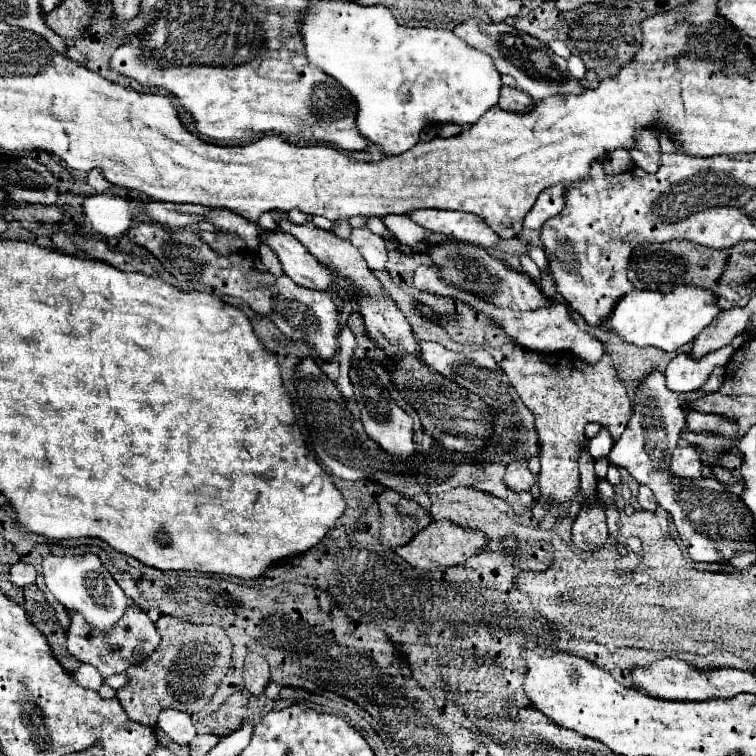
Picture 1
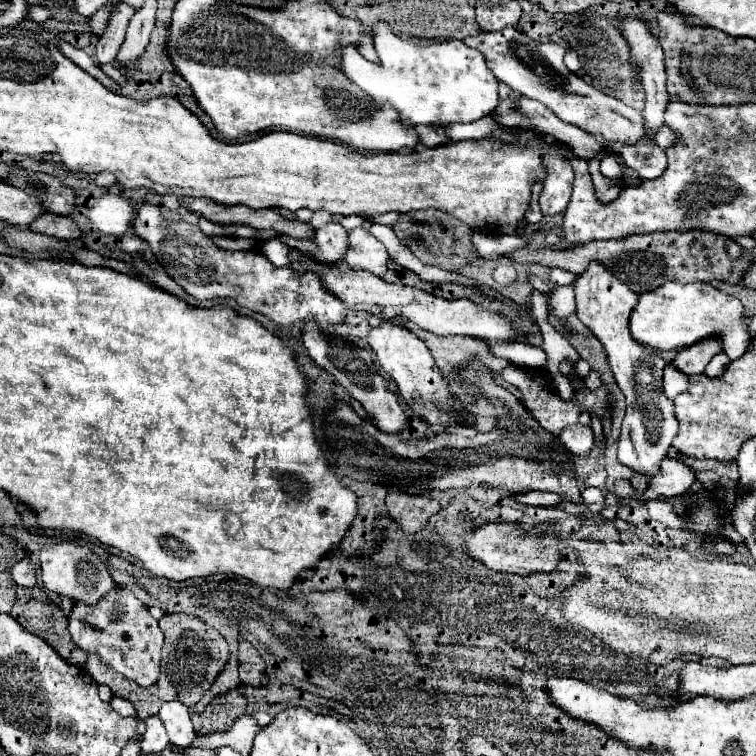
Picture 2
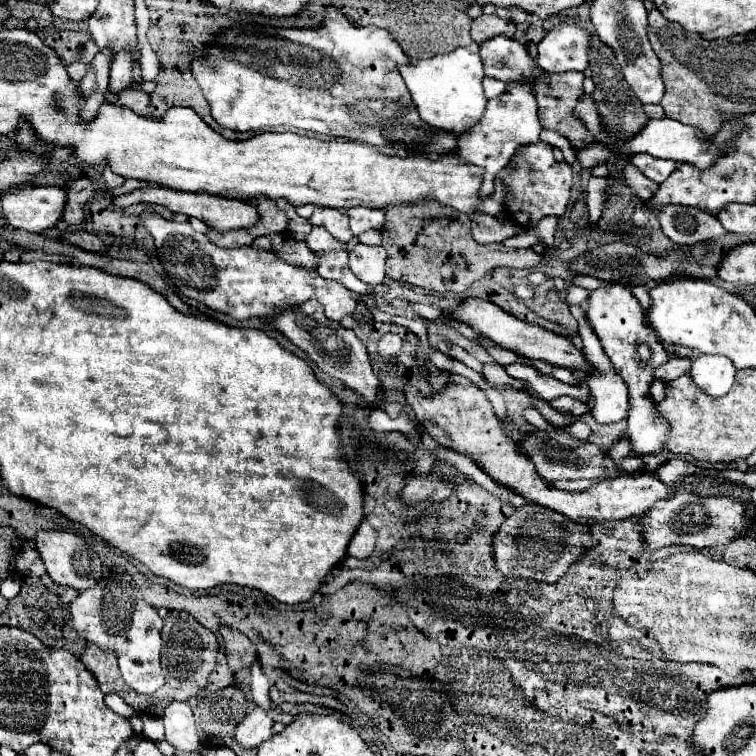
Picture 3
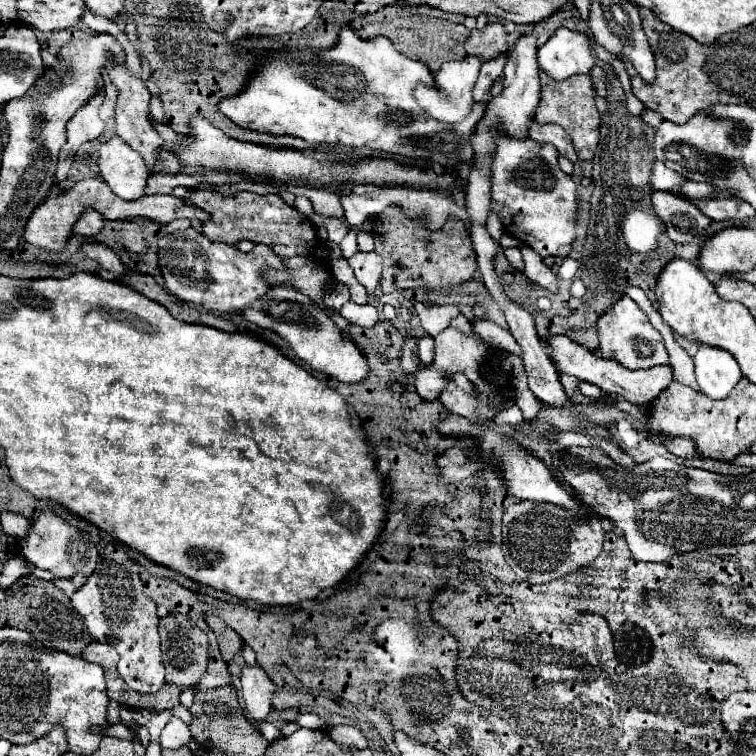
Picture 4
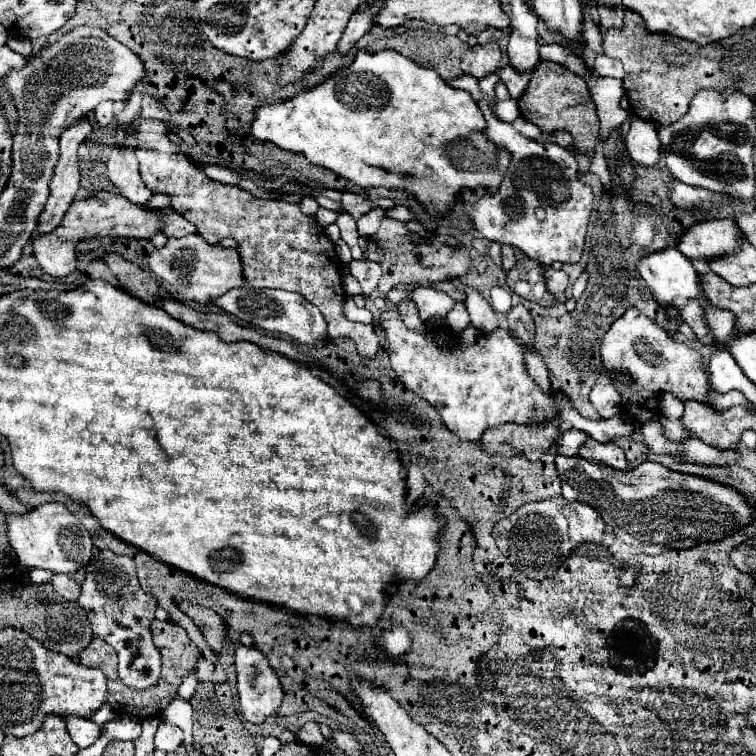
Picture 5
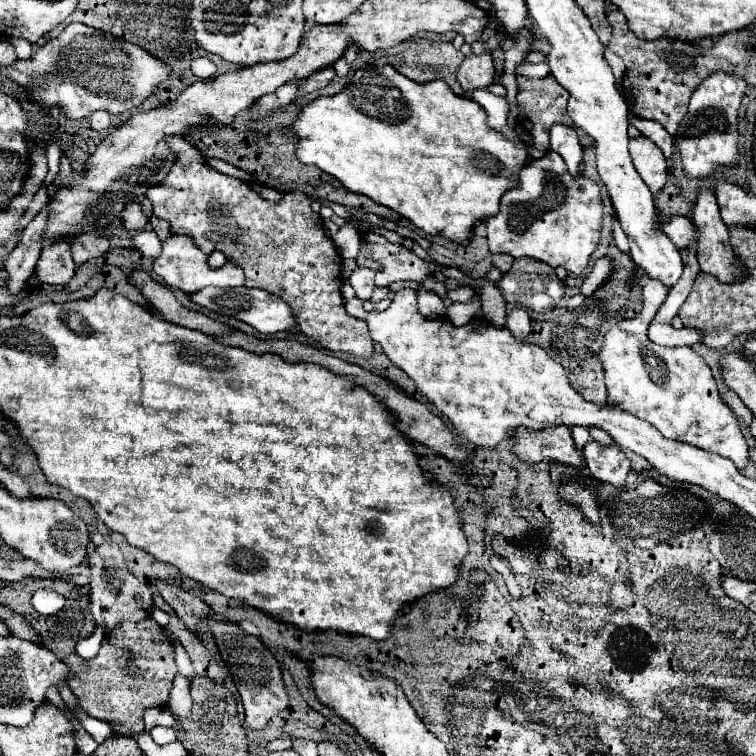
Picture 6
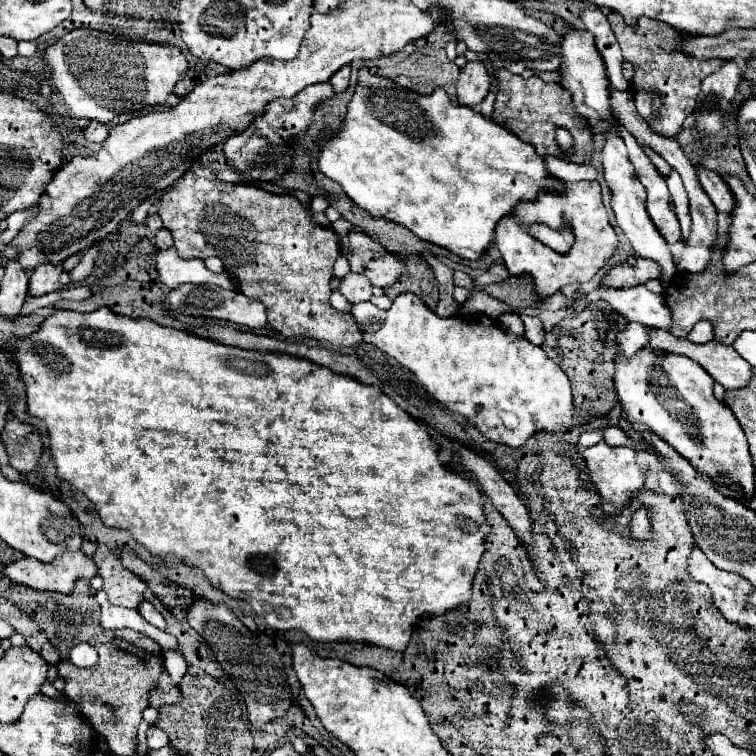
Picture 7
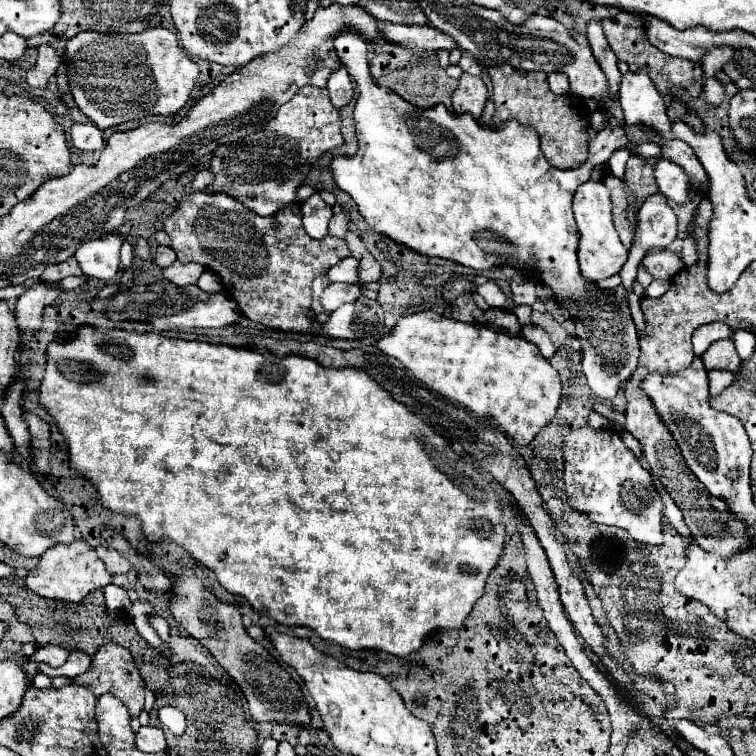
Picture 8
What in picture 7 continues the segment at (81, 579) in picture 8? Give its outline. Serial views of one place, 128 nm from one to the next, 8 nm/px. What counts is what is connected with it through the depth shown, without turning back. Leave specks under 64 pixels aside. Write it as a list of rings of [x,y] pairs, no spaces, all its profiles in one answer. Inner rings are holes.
[[[82,552],[62,554],[50,564],[42,564],[36,558],[22,558],[4,566],[4,576],[8,576],[12,582],[26,584],[36,590],[54,590],[64,594],[72,592],[76,580],[90,580],[96,574],[98,568],[94,560]]]

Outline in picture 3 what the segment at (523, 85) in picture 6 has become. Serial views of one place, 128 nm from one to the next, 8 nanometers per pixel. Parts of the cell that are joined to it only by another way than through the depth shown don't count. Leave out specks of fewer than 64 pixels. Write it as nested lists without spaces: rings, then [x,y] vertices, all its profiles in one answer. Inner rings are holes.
[[[560,72],[548,74],[534,86],[536,96],[550,96],[550,104],[538,104],[540,122],[544,128],[560,132],[564,138],[572,142],[572,146],[586,146],[590,144],[592,134],[574,118],[576,100],[584,94],[582,90],[582,72]]]

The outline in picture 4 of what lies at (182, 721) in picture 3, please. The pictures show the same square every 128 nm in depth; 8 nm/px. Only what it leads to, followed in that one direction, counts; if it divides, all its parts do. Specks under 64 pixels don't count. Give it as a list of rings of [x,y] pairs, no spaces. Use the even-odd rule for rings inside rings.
[[[170,716],[168,724],[166,724],[164,730],[162,730],[162,740],[160,740],[162,748],[172,748],[172,750],[176,750],[176,748],[186,746],[190,740],[192,740],[190,728],[188,728],[178,716]]]

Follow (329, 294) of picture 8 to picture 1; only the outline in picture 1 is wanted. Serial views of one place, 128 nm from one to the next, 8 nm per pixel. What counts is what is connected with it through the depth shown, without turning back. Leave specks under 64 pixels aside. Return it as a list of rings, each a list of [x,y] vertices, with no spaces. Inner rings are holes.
[[[354,228],[350,242],[360,250],[362,258],[368,262],[370,270],[384,270],[388,260],[386,240],[368,228]]]

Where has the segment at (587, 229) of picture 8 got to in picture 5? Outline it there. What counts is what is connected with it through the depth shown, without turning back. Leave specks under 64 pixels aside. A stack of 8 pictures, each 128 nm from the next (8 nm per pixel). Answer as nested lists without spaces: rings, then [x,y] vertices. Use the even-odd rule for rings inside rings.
[[[496,72],[478,80],[478,86],[482,92],[482,100],[478,102],[478,106],[486,120],[486,128],[484,128],[486,140],[492,142],[498,150],[506,150],[510,154],[510,164],[504,172],[498,192],[486,190],[486,194],[476,204],[464,204],[464,208],[474,228],[486,240],[516,246],[530,260],[540,262],[544,266],[550,266],[552,262],[574,264],[580,260],[582,250],[584,250],[584,236],[586,236],[586,226],[588,226],[592,198],[594,198],[592,190],[590,186],[578,180],[576,158],[570,152],[566,152],[562,146],[552,144],[552,142],[534,142],[530,138],[524,138],[520,132],[514,130],[510,122],[496,118],[494,114],[496,82],[498,82]],[[552,174],[556,174],[554,180],[550,178]],[[556,180],[562,186],[568,186],[568,194],[564,196],[564,200],[560,198],[556,200],[556,196],[550,196],[550,182],[556,182]],[[536,208],[542,208],[546,212],[542,220],[536,218]]]

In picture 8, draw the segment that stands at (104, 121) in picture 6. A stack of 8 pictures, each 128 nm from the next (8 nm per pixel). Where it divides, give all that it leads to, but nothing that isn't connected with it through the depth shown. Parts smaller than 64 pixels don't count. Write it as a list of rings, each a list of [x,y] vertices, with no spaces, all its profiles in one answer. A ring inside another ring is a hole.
[[[74,124],[70,136],[78,150],[94,152],[104,148],[104,132],[94,124]]]

